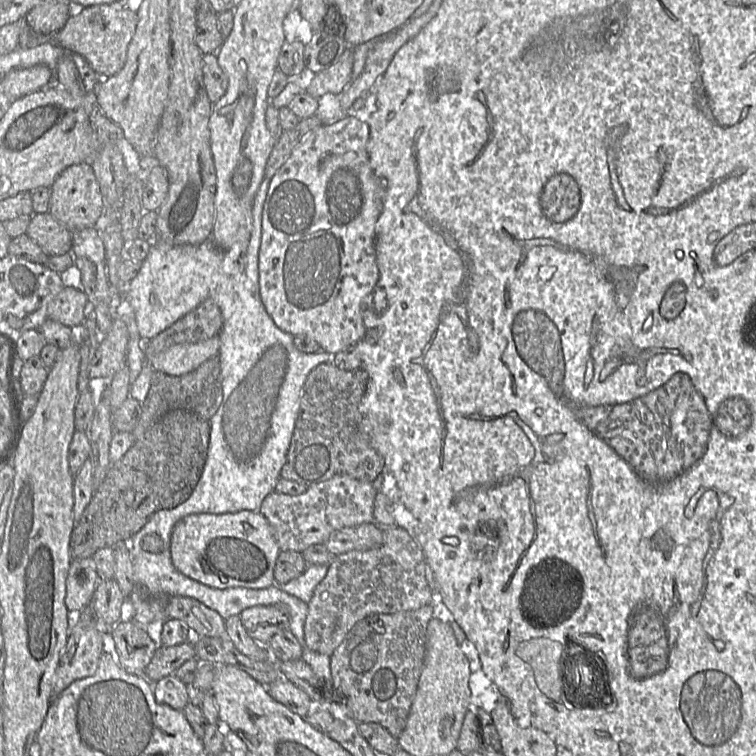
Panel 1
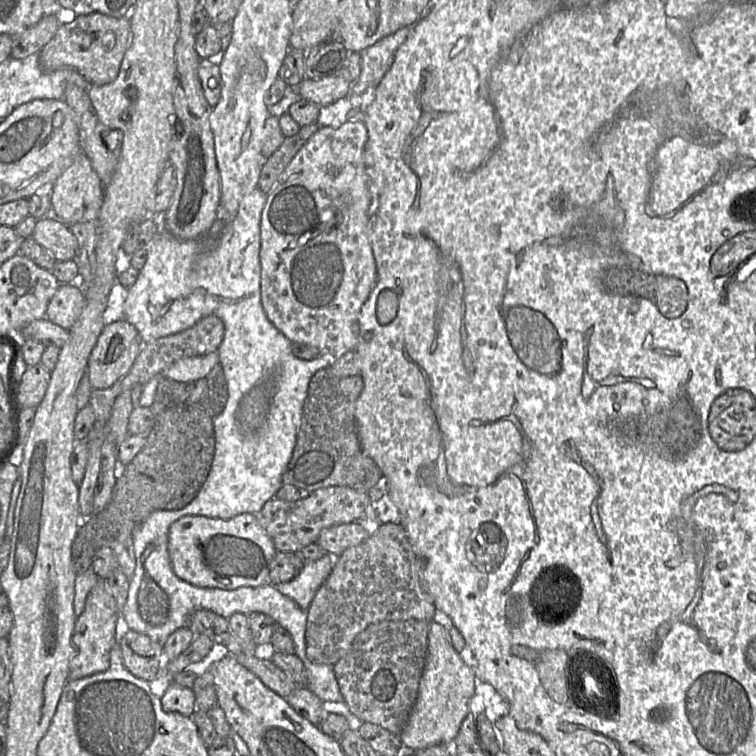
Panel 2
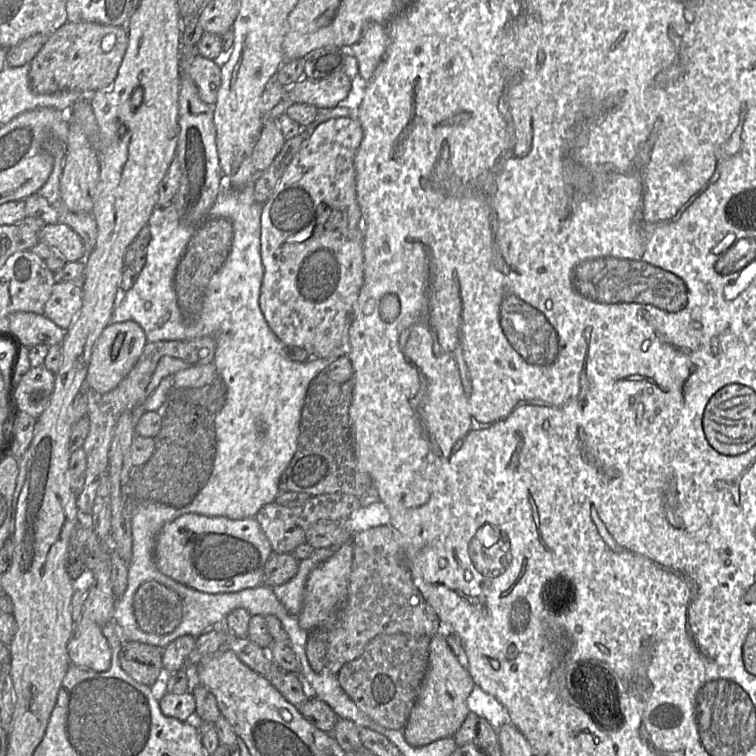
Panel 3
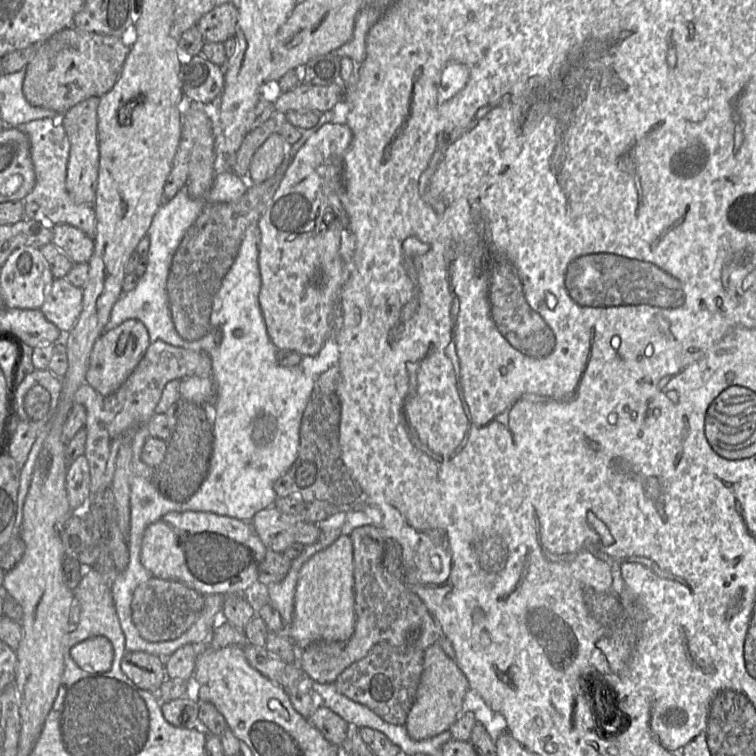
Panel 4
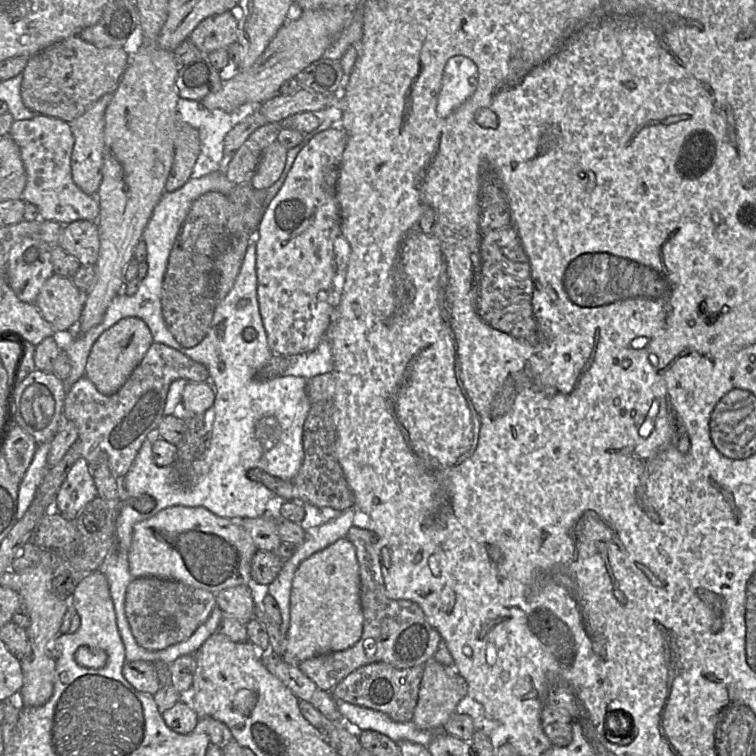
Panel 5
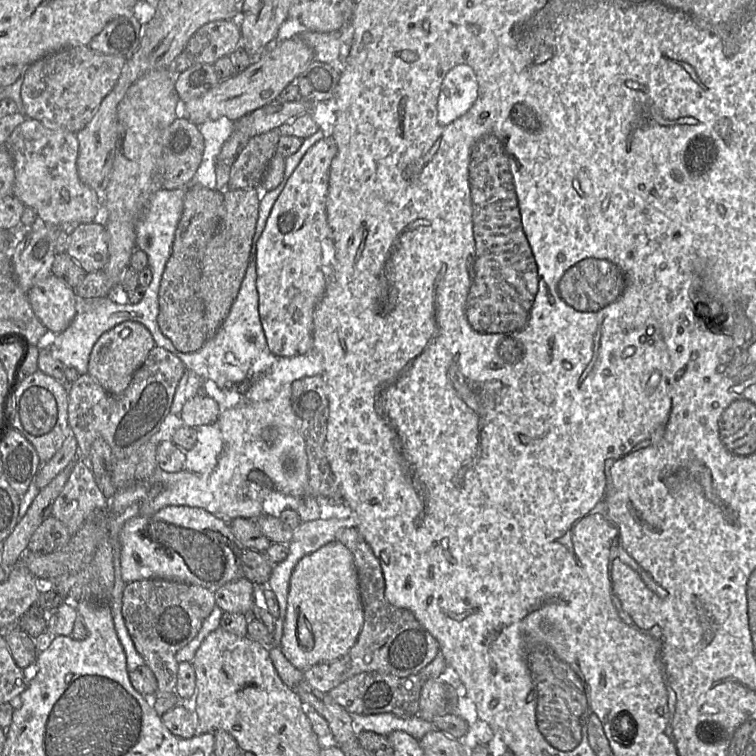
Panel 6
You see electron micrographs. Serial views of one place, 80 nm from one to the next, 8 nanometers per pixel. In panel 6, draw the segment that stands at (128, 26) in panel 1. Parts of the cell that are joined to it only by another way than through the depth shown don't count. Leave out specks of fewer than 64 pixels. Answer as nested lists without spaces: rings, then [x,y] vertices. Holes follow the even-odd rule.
[[[88,45],[67,46],[45,55],[24,68],[21,98],[25,117],[77,133],[91,121],[126,62],[124,57],[99,53]]]

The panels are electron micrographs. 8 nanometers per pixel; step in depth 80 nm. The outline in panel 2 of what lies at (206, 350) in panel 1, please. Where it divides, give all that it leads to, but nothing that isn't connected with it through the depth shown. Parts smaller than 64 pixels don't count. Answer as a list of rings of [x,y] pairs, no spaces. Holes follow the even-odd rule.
[[[218,351],[204,356],[185,358],[174,363],[162,376],[178,382],[196,381],[206,377],[218,362]]]

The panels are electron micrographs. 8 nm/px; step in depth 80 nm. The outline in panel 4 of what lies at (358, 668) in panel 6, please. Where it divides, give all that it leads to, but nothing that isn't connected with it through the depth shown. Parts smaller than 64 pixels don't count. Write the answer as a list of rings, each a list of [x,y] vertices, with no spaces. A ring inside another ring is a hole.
[[[381,525],[357,527],[350,538],[354,562],[354,632],[347,640],[314,642],[298,651],[300,668],[321,684],[334,683],[347,667],[364,658],[379,642],[385,641],[400,649],[425,651],[442,638],[439,624],[419,596],[386,572],[383,566],[385,533]]]

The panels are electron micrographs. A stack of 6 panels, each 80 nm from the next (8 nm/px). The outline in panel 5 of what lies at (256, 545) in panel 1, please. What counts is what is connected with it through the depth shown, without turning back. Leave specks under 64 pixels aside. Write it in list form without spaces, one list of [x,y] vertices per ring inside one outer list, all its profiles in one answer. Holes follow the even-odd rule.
[[[173,506],[134,526],[129,571],[135,579],[175,580],[217,594],[252,581],[251,561],[257,551],[236,520],[219,517],[203,507]]]

